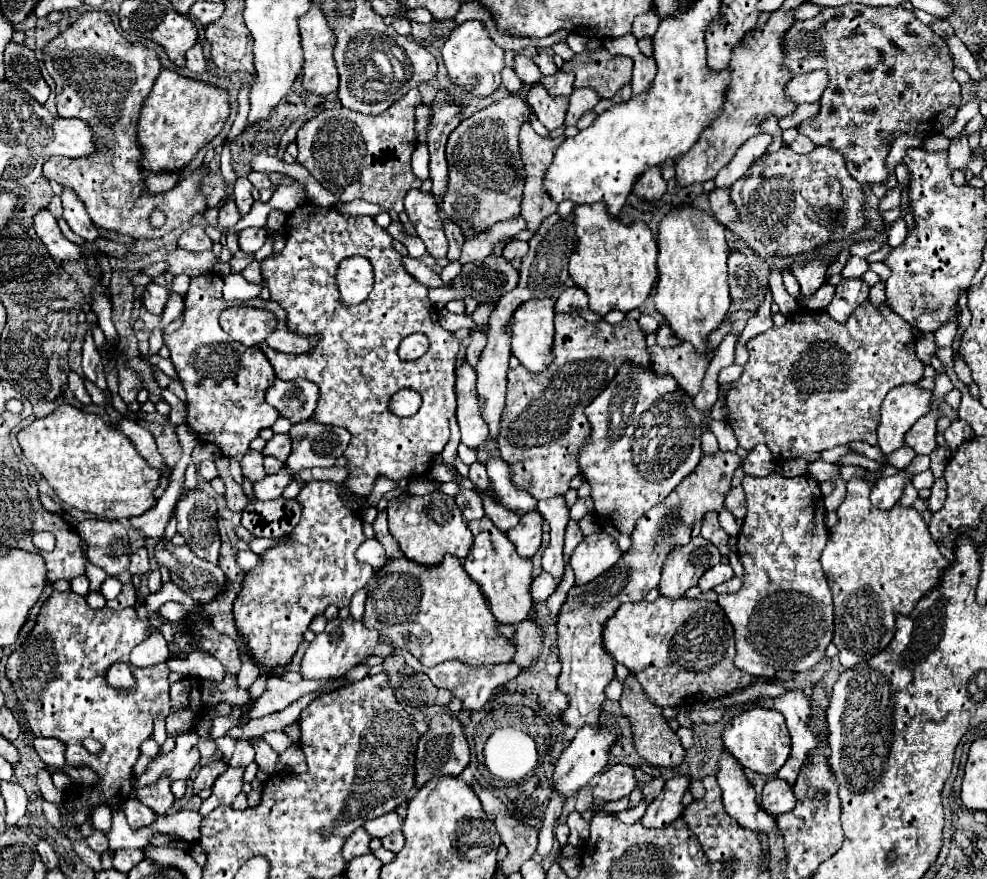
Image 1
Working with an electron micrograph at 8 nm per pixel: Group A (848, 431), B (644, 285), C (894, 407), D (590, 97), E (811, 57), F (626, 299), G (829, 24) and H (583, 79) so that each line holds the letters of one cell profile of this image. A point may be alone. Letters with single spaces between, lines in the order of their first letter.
A
B F
C
D
E G
H

